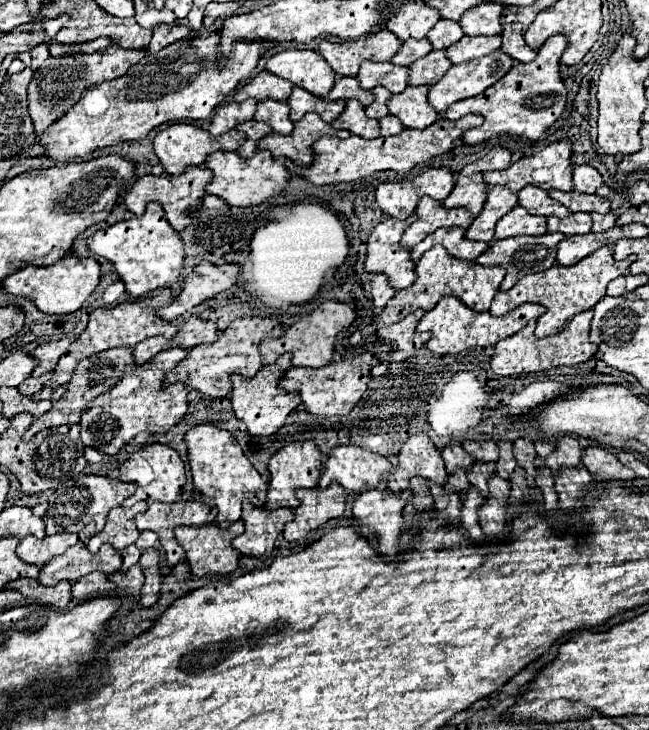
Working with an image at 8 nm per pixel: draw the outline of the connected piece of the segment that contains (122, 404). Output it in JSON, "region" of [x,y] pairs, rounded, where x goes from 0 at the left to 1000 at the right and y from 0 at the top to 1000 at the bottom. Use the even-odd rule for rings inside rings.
{"region":[[[263,477],[260,496],[223,496],[193,510],[186,521],[156,542],[149,542],[125,570],[125,603],[131,611],[140,611],[165,625],[174,625],[214,592],[257,592],[288,567],[288,529],[251,526],[257,507],[270,504],[291,479]]]}

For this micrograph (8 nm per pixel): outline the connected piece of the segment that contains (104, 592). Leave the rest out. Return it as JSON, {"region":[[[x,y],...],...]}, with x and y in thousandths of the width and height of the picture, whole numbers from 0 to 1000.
{"region":[[[146,782],[125,790],[111,801],[111,818],[131,823],[149,816],[171,816],[177,814],[179,805],[165,786]]]}

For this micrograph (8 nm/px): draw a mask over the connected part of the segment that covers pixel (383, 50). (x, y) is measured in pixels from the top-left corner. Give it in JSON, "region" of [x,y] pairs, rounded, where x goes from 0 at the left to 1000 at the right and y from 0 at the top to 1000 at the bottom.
{"region":[[[596,38],[535,58],[492,58],[492,74],[522,104],[550,104],[559,82],[596,85],[618,63],[618,55]]]}

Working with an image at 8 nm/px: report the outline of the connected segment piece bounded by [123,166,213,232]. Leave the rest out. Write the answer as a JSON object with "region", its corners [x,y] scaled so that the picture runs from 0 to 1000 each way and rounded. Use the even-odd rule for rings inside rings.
{"region":[[[316,227],[285,230],[285,236],[276,238],[276,241],[217,241],[202,255],[202,260],[193,266],[190,279],[196,282],[199,290],[205,290],[208,296],[217,296],[223,290],[223,282],[239,274],[239,277],[245,277],[251,282],[260,307],[273,318],[279,318],[291,307],[297,307],[297,301],[304,299],[304,290],[307,290],[310,277],[313,277],[313,268],[316,268],[316,255],[325,247],[328,247],[328,236],[322,230],[316,230]]]}

